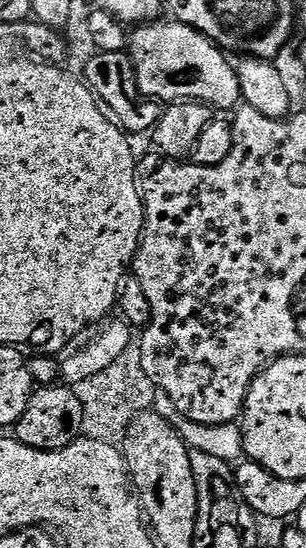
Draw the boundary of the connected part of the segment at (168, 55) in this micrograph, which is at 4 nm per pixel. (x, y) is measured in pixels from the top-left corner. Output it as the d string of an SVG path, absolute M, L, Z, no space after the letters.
M159 19L137 26L129 34L128 52L134 59L140 91L156 102L200 101L221 111L233 110L242 101L238 70L230 66L231 58L203 33L184 23Z

